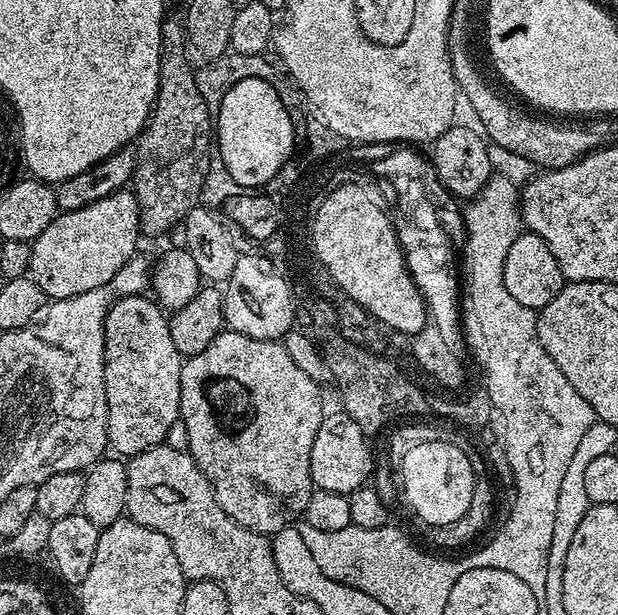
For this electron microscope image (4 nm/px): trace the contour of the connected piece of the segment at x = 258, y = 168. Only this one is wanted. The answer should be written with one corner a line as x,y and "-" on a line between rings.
259,74
230,86
214,116
214,136
220,139
223,171
239,188
247,190
260,190
272,183
293,155
296,144
294,116
288,113
279,90
263,78

